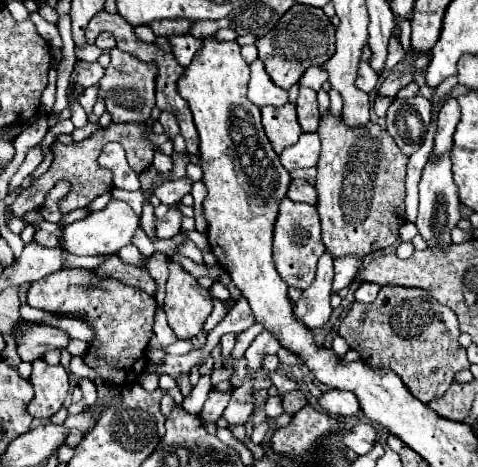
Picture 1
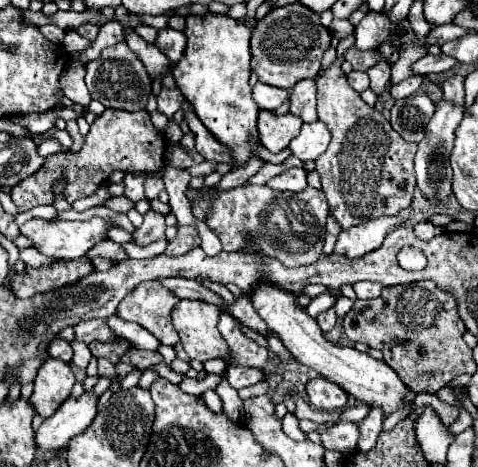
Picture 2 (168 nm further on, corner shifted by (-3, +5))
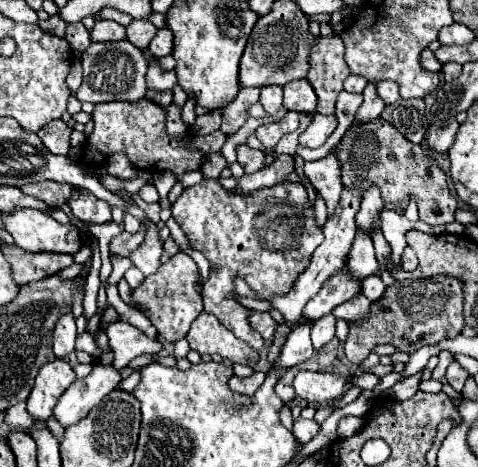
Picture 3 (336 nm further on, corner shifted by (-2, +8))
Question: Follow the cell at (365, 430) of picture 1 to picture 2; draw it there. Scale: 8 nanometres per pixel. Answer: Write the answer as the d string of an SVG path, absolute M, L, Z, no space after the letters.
M337 423L329 433L319 433L325 449L341 451L345 447L355 447L359 441L359 427L355 423Z

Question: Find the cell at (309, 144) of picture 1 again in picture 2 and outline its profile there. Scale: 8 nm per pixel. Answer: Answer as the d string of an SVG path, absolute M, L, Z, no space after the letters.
M315 121L311 125L303 125L301 133L289 143L287 149L301 161L315 161L319 155L325 153L329 139L331 133L327 131L327 127L321 121Z

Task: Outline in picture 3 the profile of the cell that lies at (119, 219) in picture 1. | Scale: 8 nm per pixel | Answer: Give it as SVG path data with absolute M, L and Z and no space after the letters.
M16 208L2 212L6 232L14 238L16 246L26 252L60 252L74 254L80 250L80 232L72 226L56 222L52 216L34 208Z

